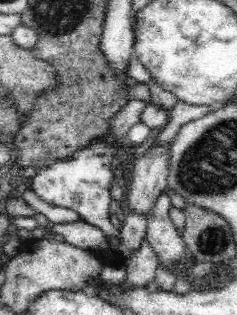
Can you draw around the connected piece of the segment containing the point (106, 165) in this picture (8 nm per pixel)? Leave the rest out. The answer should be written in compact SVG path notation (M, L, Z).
M107 136L97 138L89 146L81 146L81 148L83 150L75 152L71 158L67 158L63 162L55 162L53 166L39 170L31 178L31 190L43 202L47 202L51 206L59 206L59 208L77 212L81 222L101 228L107 234L107 238L117 238L119 232L111 224L113 214L109 212L109 206L113 202L111 192L113 192L113 184L115 184L115 174L113 174L111 162L117 160L117 148L113 146L113 142L109 142Z

